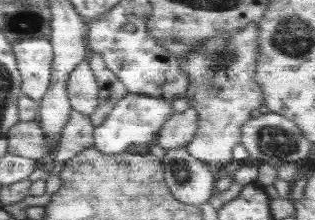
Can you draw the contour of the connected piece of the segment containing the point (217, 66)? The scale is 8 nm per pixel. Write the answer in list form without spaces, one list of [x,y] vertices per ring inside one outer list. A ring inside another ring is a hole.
[[[249,23],[235,36],[209,38],[187,58],[177,59],[181,71],[189,79],[185,98],[199,117],[197,130],[186,149],[195,159],[206,162],[213,169],[232,161],[232,150],[240,143],[242,126],[251,118],[253,110],[263,106],[264,94],[255,80],[259,34],[258,23]]]

